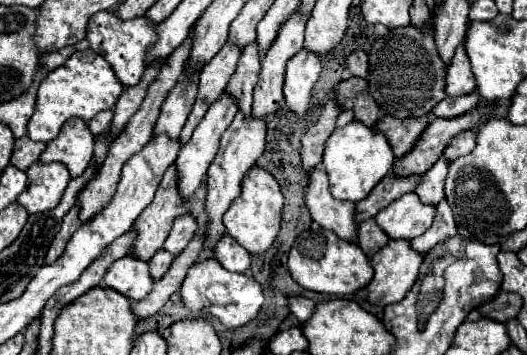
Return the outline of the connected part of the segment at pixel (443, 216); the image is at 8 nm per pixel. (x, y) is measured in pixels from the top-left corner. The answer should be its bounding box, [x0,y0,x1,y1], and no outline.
[411,199,457,251]

